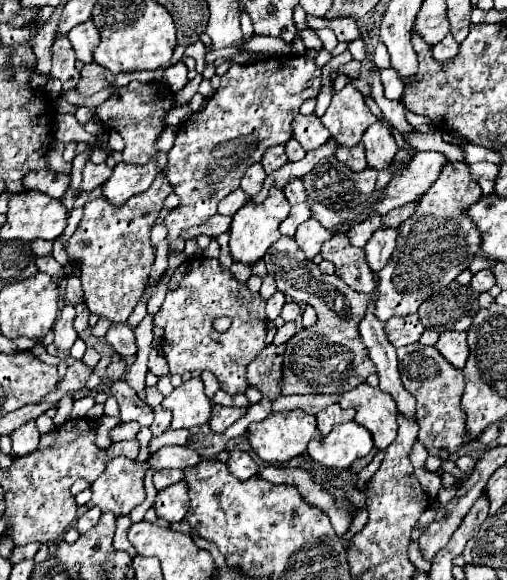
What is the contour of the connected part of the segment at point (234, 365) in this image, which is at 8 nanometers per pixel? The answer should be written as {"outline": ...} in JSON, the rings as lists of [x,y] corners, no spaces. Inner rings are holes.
{"outline":[[[194,259],[180,287],[166,295],[160,313],[154,317],[154,325],[164,327],[166,331],[162,349],[170,373],[210,371],[226,393],[244,393],[248,387],[246,367],[266,347],[264,307],[266,301],[258,293],[250,293],[244,283],[238,283],[228,271],[224,271],[218,259]],[[222,315],[232,319],[226,333],[218,333],[212,327],[212,321]]]}

